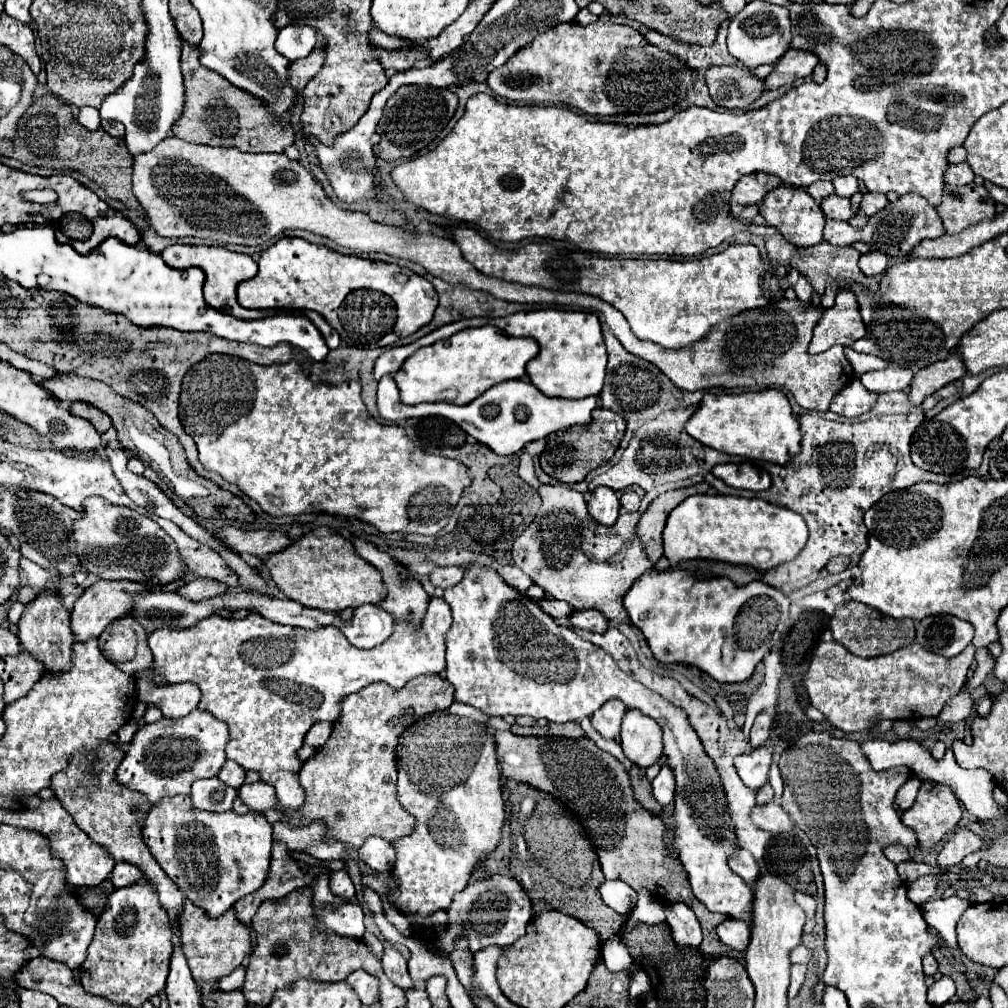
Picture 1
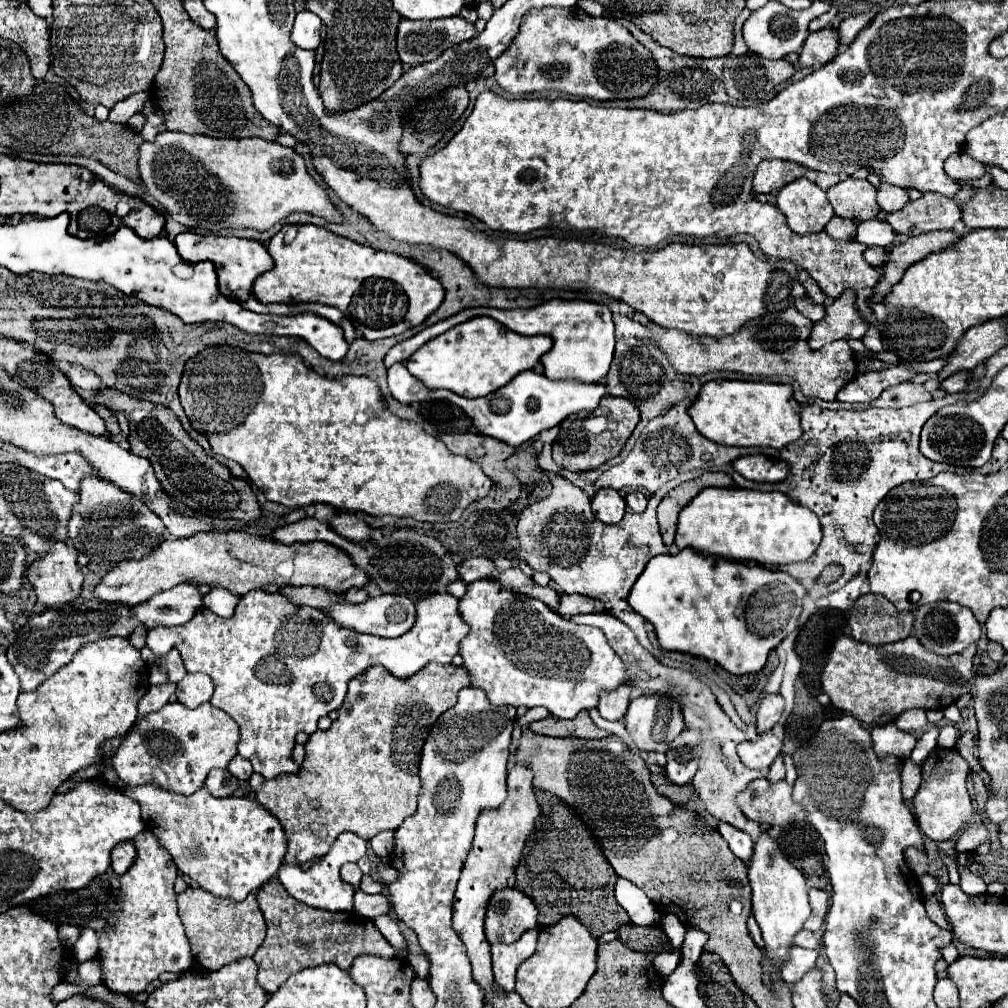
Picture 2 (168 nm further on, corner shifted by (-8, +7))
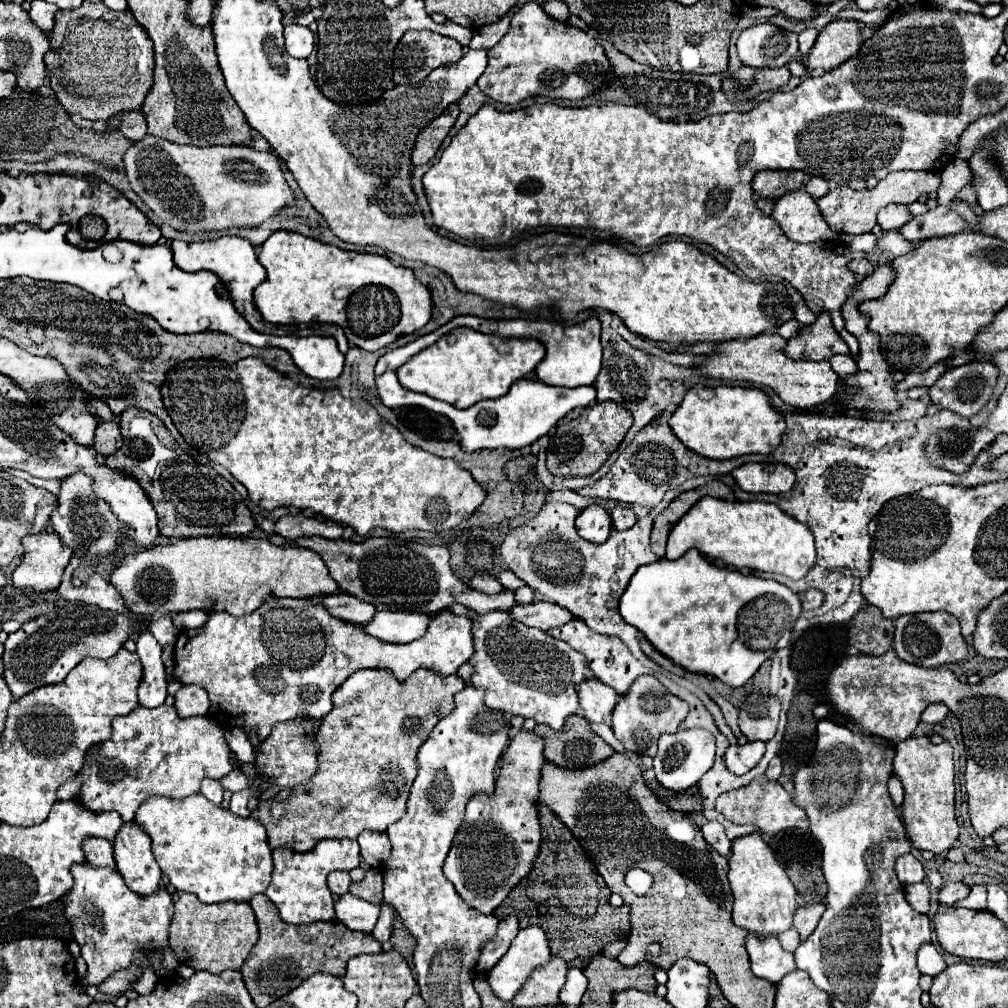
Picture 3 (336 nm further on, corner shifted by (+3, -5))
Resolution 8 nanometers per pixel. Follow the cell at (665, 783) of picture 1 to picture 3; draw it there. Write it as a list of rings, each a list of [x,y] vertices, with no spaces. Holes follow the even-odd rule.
[[[685,728],[673,734],[665,732],[659,736],[659,750],[653,758],[653,770],[657,780],[669,790],[687,790],[695,786],[701,776],[715,762],[715,736],[703,728]]]

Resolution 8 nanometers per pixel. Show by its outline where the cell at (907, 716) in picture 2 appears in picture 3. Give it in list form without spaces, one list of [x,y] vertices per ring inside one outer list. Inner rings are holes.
[[[931,704],[931,706],[921,714],[921,720],[927,722],[927,724],[937,724],[937,722],[941,722],[947,714],[949,714],[949,708],[947,708],[945,704]]]

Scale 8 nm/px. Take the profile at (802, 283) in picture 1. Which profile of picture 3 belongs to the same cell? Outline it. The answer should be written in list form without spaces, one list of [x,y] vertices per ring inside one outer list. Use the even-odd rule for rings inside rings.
[[[799,302],[797,306],[795,306],[795,320],[801,324],[801,326],[809,326],[811,322],[815,322],[815,314],[807,308],[807,304],[805,302]]]

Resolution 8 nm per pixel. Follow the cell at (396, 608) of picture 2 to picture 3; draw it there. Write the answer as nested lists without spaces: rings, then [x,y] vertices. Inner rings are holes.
[[[377,612],[375,618],[365,624],[365,632],[393,644],[407,644],[427,632],[431,614],[415,612]]]

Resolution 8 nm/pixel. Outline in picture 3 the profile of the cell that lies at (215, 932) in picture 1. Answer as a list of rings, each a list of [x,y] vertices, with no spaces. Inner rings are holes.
[[[181,894],[175,902],[175,916],[169,928],[169,946],[179,952],[179,962],[195,970],[207,970],[211,974],[239,970],[251,948],[257,944],[257,938],[259,928],[249,902],[227,900],[219,904],[203,904],[195,894]]]

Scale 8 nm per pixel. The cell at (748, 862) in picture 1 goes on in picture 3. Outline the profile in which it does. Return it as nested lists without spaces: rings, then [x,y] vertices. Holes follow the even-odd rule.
[[[709,820],[701,826],[701,832],[703,832],[703,838],[725,858],[729,858],[731,854],[731,840],[725,836],[723,832],[723,826],[715,820]]]

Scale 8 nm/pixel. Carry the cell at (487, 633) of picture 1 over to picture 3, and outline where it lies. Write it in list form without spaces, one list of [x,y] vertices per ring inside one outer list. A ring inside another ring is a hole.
[[[495,610],[483,616],[475,614],[471,620],[475,654],[469,664],[475,668],[475,674],[469,684],[487,690],[485,704],[489,708],[533,718],[537,724],[559,730],[565,718],[579,710],[575,684],[589,676],[587,660],[567,642],[555,640],[539,628],[515,624],[507,612]]]

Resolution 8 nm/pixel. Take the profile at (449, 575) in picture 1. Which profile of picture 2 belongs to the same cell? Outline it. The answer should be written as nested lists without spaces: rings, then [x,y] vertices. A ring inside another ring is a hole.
[[[468,558],[456,566],[462,582],[470,584],[480,578],[490,578],[494,574],[494,564],[488,558]]]

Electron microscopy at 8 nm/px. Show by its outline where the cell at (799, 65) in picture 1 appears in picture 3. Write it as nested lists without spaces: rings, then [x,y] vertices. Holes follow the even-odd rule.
[[[833,20],[827,24],[803,60],[809,70],[833,70],[839,64],[853,58],[863,44],[861,38],[861,22],[857,20]]]

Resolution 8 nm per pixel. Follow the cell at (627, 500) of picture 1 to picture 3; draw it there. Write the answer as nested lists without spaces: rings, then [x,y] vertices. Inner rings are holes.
[[[615,506],[611,510],[611,518],[613,518],[613,528],[615,530],[627,530],[637,522],[633,510],[627,508],[627,506]]]

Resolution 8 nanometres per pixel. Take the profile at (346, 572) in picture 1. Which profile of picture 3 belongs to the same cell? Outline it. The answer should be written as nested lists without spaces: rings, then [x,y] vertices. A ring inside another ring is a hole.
[[[185,538],[165,546],[153,546],[139,554],[129,554],[111,574],[111,584],[123,596],[125,606],[139,616],[157,614],[175,614],[185,610],[205,610],[207,614],[225,610],[233,616],[251,614],[263,602],[269,602],[271,596],[283,598],[305,598],[333,594],[337,590],[335,580],[329,576],[329,570],[321,556],[313,550],[301,546],[275,546],[267,538]]]

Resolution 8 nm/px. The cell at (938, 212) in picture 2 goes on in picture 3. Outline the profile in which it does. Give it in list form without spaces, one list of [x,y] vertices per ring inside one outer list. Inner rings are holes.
[[[937,206],[937,208],[929,210],[929,212],[925,212],[923,216],[915,216],[911,222],[907,222],[901,228],[901,234],[907,240],[915,242],[915,240],[933,238],[933,236],[957,234],[957,232],[963,232],[967,228],[969,228],[969,224],[965,222],[963,216],[959,216],[951,208]]]

